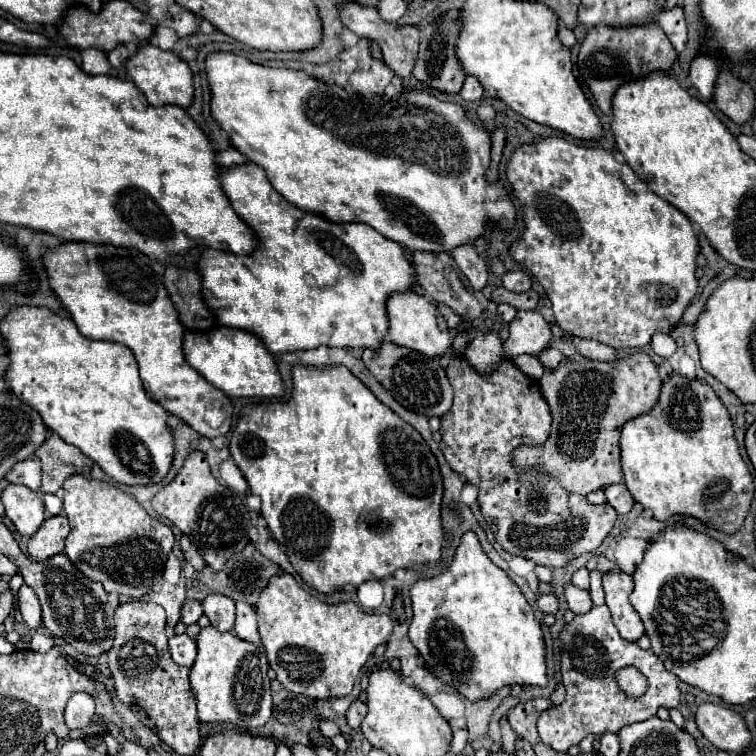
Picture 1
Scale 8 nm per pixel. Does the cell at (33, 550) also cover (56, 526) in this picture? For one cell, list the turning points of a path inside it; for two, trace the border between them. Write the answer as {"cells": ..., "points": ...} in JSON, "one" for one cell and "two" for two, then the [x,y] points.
{"cells":"one","points":[[42,533]]}

